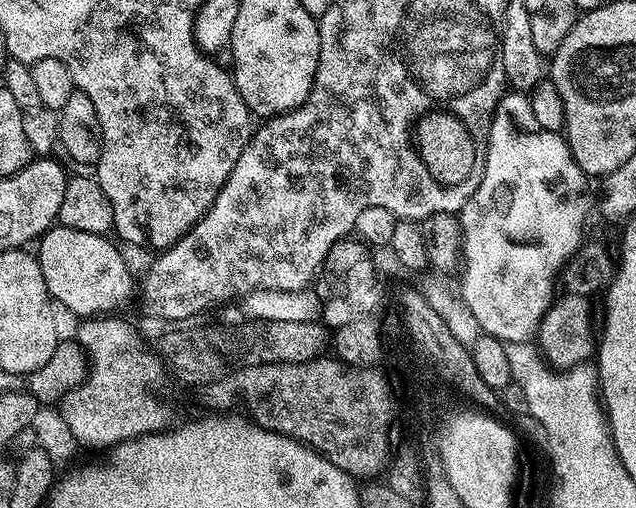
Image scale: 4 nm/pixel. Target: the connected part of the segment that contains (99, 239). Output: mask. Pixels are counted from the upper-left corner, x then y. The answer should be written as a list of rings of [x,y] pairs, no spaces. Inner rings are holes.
[[[52,226],[38,237],[37,259],[41,266],[41,274],[45,278],[47,292],[60,309],[68,308],[75,318],[90,318],[98,314],[114,313],[115,307],[125,303],[127,295],[131,292],[131,272],[127,269],[122,254],[109,241],[107,236],[85,234],[62,226]]]

